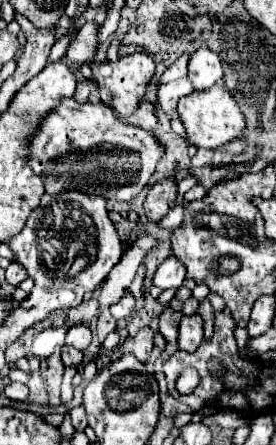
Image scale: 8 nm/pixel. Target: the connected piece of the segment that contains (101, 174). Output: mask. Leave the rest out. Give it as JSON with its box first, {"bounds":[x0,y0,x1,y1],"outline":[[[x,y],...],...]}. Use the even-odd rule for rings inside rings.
{"bounds":[29,97,165,201],"outline":[[[71,97],[63,99],[61,107],[45,119],[41,131],[33,137],[29,165],[45,181],[45,193],[49,195],[77,189],[129,201],[147,185],[163,153],[165,149],[149,131],[119,121],[111,107],[103,103],[81,105]]]}

